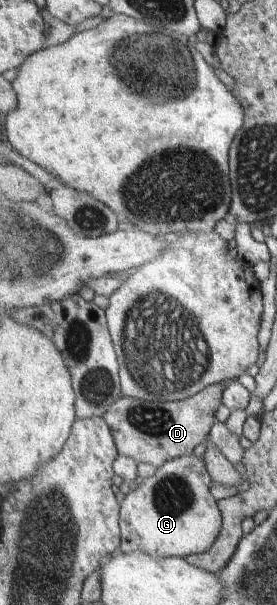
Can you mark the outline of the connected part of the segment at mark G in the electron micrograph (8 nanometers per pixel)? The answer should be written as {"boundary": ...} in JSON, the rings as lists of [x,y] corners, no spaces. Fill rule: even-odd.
{"boundary":[[[195,452],[192,454],[182,455],[178,458],[166,462],[161,467],[157,468],[157,471],[147,479],[141,480],[138,484],[133,486],[131,492],[129,492],[120,507],[120,548],[121,553],[130,553],[132,551],[142,550],[145,553],[156,555],[157,557],[184,557],[187,558],[190,555],[205,553],[212,548],[216,539],[220,536],[223,529],[223,514],[219,507],[219,501],[216,501],[216,497],[212,496],[210,488],[212,488],[213,478],[207,469],[207,462],[205,456],[198,456]]]}

